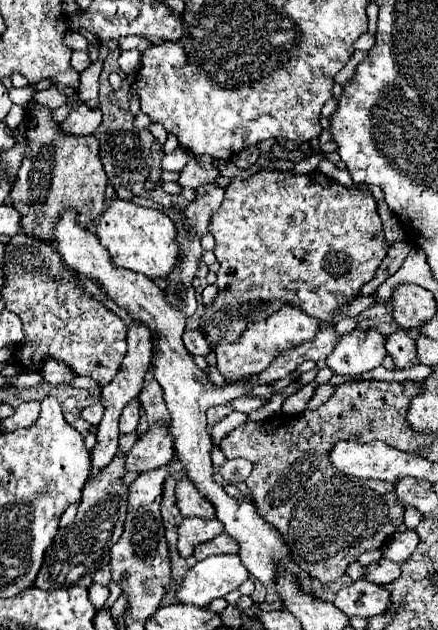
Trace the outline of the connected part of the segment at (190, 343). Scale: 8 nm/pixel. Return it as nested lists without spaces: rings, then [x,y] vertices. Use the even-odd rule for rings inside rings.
[[[185,332],[183,334],[183,342],[185,342],[185,348],[189,354],[193,356],[207,356],[211,352],[209,344],[205,342],[205,338],[199,334],[199,332]]]

